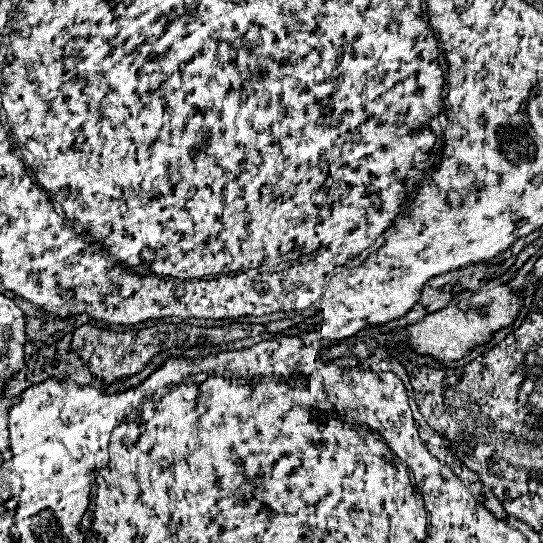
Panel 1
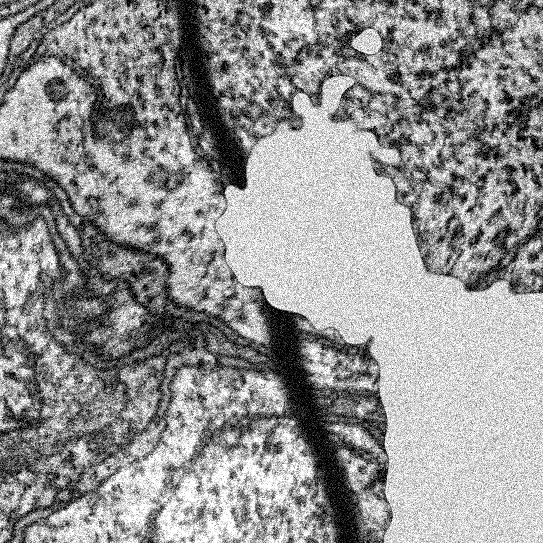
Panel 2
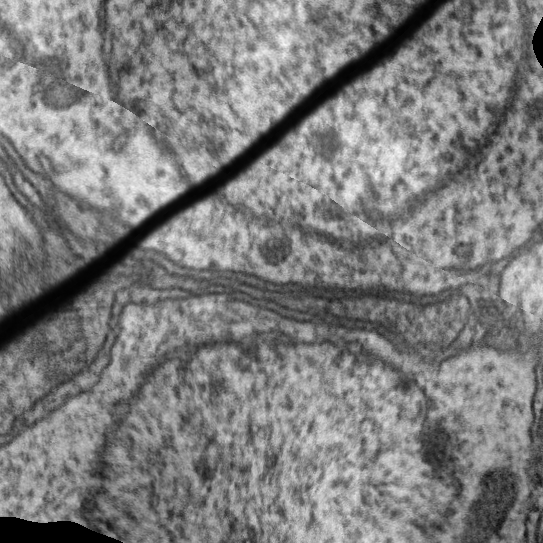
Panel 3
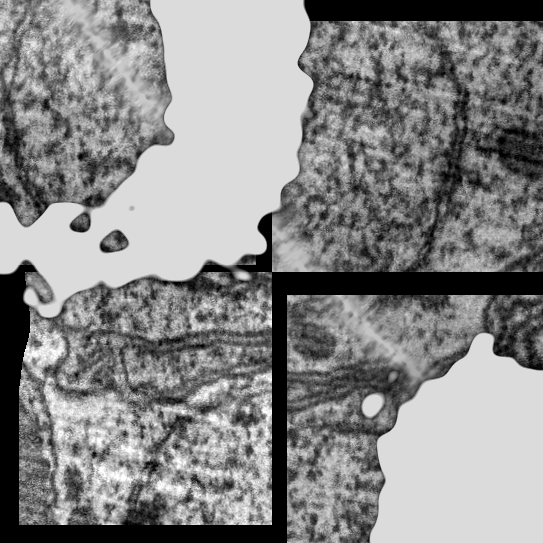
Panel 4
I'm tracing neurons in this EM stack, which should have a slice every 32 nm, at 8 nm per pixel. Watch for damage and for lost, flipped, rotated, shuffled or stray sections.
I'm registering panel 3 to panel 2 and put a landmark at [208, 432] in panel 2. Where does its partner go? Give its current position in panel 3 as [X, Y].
[151, 369]

